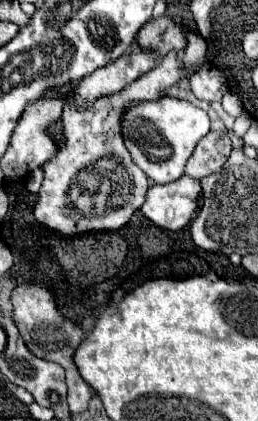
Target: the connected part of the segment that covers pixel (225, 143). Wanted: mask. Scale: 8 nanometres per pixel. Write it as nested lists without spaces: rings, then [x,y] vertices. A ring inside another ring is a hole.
[[[210,130],[194,148],[194,154],[186,164],[186,174],[198,180],[210,176],[212,172],[224,166],[224,162],[230,156],[230,150],[232,150],[232,144],[228,134]]]

